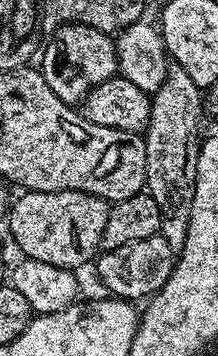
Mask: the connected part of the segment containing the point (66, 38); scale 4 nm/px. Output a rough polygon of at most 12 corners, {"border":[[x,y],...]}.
{"border":[[60,25],[39,68],[68,105],[118,76],[114,38]]}

